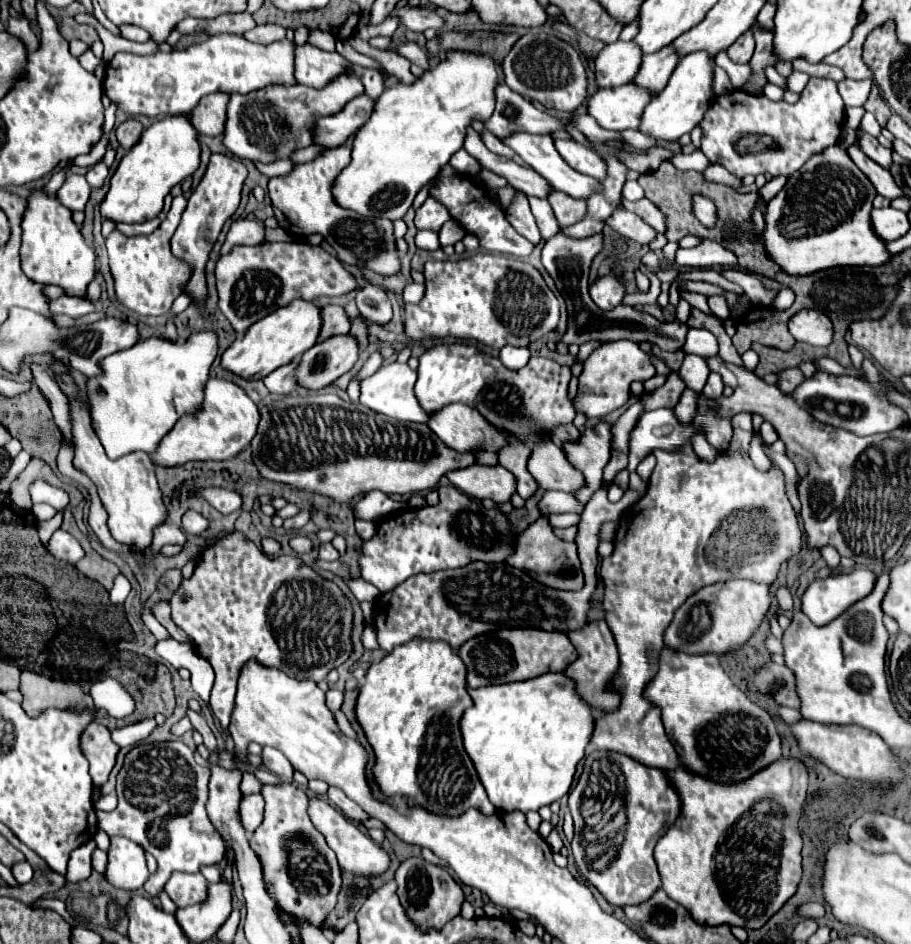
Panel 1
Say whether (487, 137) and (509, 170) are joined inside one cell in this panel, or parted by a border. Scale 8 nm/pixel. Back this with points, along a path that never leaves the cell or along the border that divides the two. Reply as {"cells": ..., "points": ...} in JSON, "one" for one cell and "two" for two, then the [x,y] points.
{"cells":"two","points":[[481,134],[484,145],[486,145],[486,147],[492,153],[495,153],[496,155],[501,155],[506,159],[515,161],[517,164],[522,164]]}

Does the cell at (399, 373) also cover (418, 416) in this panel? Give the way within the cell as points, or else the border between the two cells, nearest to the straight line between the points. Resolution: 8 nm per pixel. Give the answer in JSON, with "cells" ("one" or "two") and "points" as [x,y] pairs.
{"cells":"one","points":[[405,395]]}

